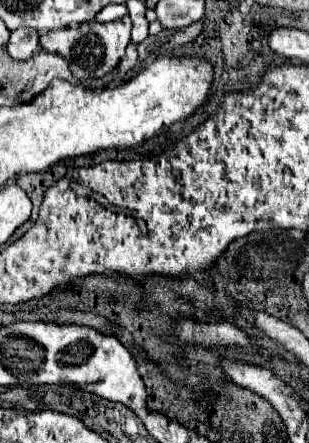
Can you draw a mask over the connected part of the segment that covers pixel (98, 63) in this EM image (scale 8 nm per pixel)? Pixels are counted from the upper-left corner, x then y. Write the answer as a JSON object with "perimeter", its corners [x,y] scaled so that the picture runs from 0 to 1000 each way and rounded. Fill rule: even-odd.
{"perimeter":[[[398,36],[366,50],[269,50],[236,63],[197,63],[165,68],[133,81],[133,104],[165,117],[191,122],[223,140],[223,158],[256,181],[294,181],[294,176],[333,176],[353,167],[385,135],[405,122],[405,104],[424,95],[424,45],[417,36]]]}

